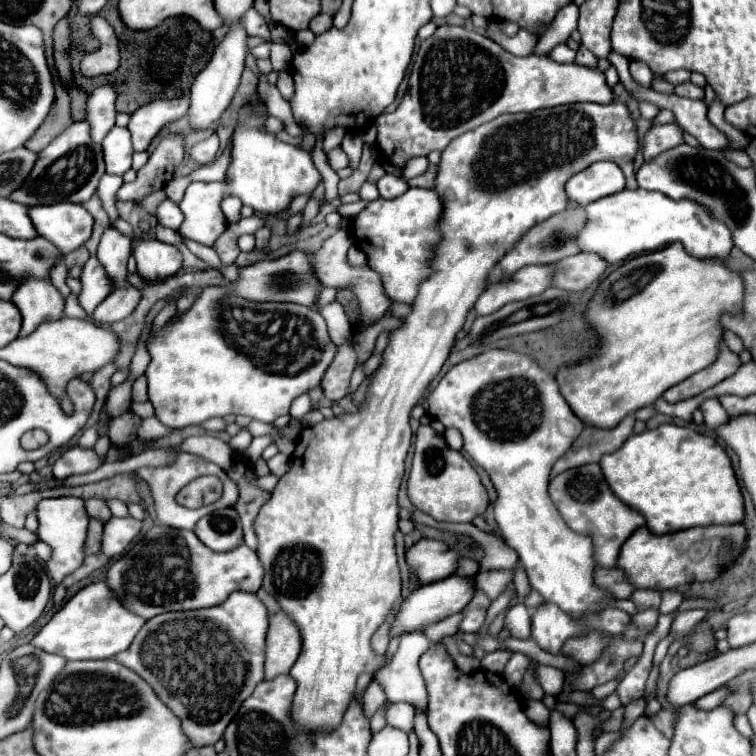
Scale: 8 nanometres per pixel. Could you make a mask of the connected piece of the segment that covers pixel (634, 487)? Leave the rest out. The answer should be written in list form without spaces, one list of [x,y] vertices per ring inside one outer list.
[[[662,424],[654,430],[644,430],[642,434],[632,434],[624,446],[600,460],[604,478],[608,480],[612,492],[626,502],[630,508],[646,516],[646,526],[654,534],[668,534],[676,530],[686,530],[694,526],[708,524],[732,524],[744,520],[744,498],[732,470],[730,458],[724,448],[706,434],[698,434],[690,428],[680,428],[674,424]]]

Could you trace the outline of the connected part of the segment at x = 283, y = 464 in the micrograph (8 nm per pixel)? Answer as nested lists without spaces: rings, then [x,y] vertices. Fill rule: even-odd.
[[[276,454],[272,460],[268,460],[268,468],[276,476],[282,476],[284,472],[288,472],[290,464],[292,464],[292,458],[286,454]]]

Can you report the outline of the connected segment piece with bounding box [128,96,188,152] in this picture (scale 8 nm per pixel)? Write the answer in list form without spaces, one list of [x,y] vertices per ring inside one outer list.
[[[182,96],[178,100],[156,100],[142,108],[138,108],[128,124],[128,130],[132,132],[132,144],[136,152],[144,152],[152,138],[166,126],[176,122],[188,112],[188,96]]]

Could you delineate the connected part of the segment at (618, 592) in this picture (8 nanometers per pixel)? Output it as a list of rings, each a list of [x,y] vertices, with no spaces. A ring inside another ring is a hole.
[[[598,568],[596,570],[596,584],[604,590],[608,590],[614,598],[630,598],[636,590],[632,582],[628,580],[628,574],[620,568]]]

